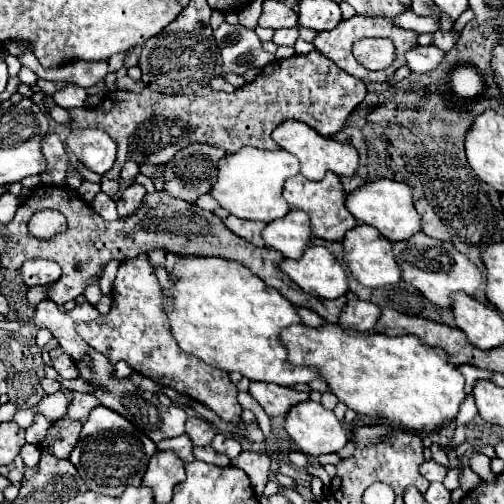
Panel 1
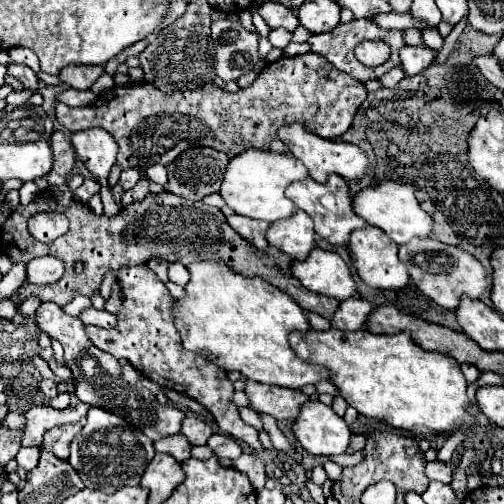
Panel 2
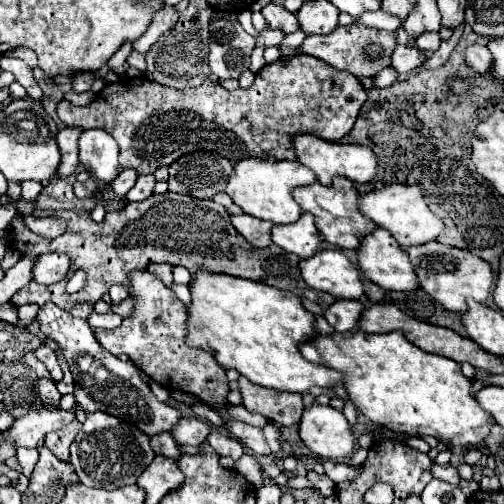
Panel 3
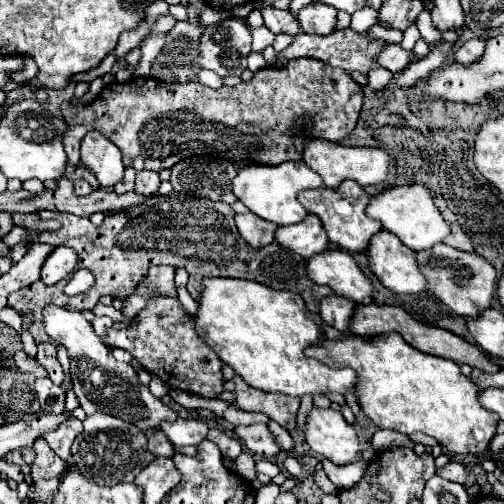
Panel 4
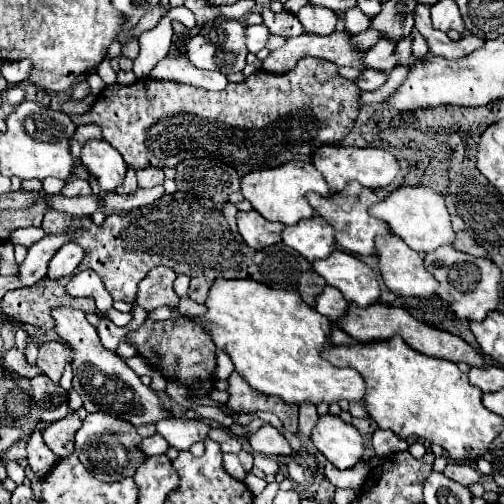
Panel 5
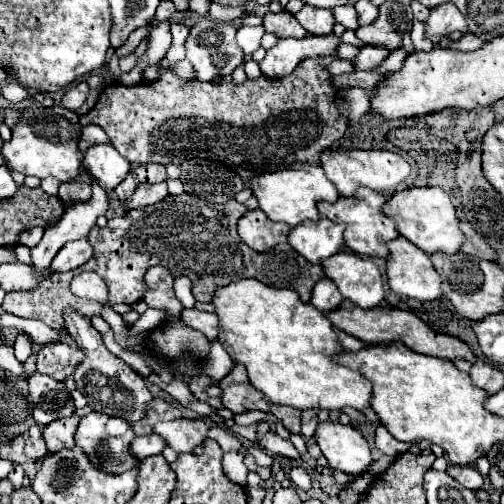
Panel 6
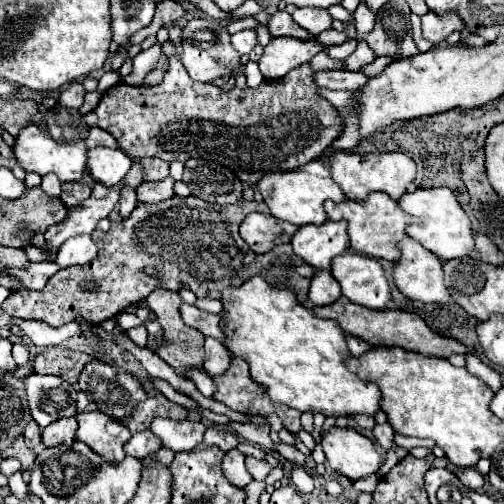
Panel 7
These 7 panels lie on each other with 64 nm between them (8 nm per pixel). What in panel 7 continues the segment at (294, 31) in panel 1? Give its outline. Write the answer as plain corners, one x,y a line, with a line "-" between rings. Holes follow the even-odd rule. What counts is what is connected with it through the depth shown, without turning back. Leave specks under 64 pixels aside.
240,30
232,34
232,46
244,56
256,46
256,30

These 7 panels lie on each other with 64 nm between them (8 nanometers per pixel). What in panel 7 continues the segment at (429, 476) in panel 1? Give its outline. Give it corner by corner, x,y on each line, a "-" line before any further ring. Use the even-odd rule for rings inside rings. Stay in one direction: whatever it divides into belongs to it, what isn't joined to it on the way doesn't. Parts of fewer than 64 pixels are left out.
464,468
464,470
456,470
456,476
460,478
460,482
470,488
470,490
476,490
484,484
484,478
482,474
476,470
476,468

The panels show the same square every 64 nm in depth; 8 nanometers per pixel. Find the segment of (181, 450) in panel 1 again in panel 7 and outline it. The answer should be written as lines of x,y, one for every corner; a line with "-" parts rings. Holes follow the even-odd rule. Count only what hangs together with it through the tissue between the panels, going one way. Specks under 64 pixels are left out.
148,430
148,432
138,432
134,434
126,444
124,444
124,452
128,456
134,456
138,460
158,452
162,448
162,442

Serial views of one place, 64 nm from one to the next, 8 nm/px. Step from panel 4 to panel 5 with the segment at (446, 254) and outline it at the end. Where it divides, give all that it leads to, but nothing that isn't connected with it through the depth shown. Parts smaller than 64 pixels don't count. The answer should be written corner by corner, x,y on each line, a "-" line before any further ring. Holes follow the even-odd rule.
440,246
434,252
424,254
424,266
438,280
436,294
450,304
458,318
464,320
484,320
488,310
496,310
502,290
502,272
488,258
476,258
454,250
452,246

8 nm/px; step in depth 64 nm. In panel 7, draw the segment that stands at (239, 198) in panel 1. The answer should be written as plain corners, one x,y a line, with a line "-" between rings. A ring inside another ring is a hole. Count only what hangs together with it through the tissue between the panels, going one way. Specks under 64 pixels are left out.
310,162
306,166
300,166
290,172
276,172
276,174
264,174
256,188
260,190
264,204
268,206
270,214
278,220
286,220
296,226
304,224
322,224
326,222
324,202
342,202
346,196
340,192
340,186
330,178
330,172
322,162

